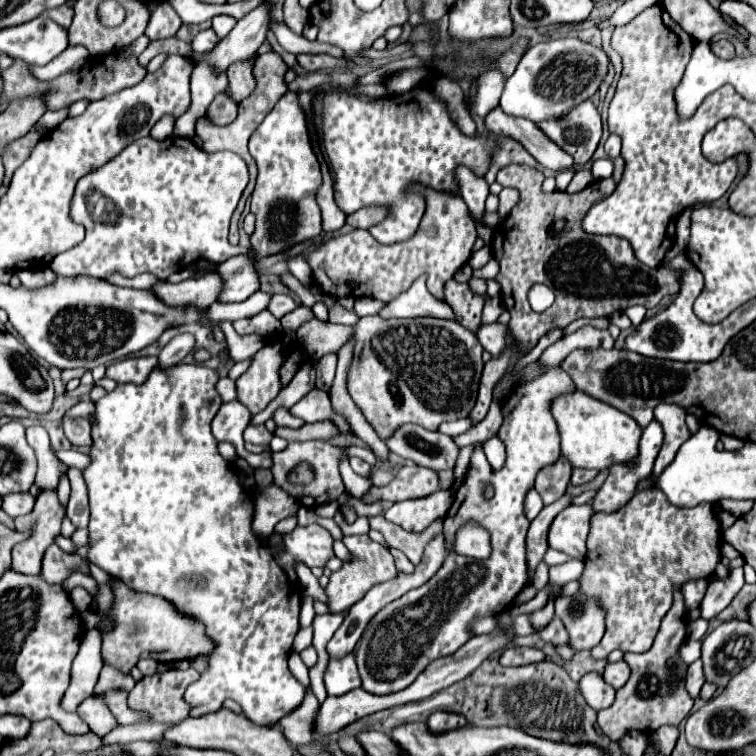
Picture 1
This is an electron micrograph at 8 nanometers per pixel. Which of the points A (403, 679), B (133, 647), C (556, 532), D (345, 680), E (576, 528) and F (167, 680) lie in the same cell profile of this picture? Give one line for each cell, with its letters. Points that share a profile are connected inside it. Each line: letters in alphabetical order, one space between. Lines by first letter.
A
B
C E
D
F

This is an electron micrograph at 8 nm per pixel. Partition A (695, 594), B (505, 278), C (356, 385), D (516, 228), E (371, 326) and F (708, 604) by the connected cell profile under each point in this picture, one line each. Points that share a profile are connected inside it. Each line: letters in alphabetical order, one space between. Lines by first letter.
A
B D
C E
F

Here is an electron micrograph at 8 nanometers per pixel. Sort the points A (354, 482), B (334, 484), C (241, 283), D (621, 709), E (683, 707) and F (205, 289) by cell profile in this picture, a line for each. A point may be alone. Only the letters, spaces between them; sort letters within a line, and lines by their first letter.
A
B
C
D E
F

